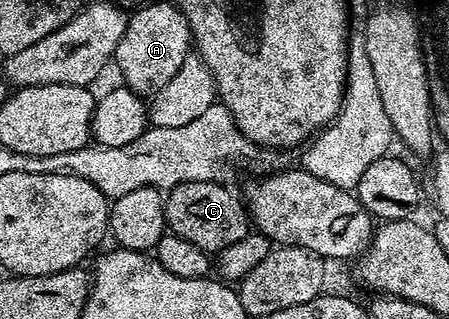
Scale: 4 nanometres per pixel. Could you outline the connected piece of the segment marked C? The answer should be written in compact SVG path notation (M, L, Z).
M203 180L202 182L182 182L178 186L167 189L164 197L164 222L167 231L178 238L186 238L186 242L194 242L204 252L219 254L224 248L239 242L250 233L250 217L245 201L239 200L234 193L228 189L229 185L214 180Z

